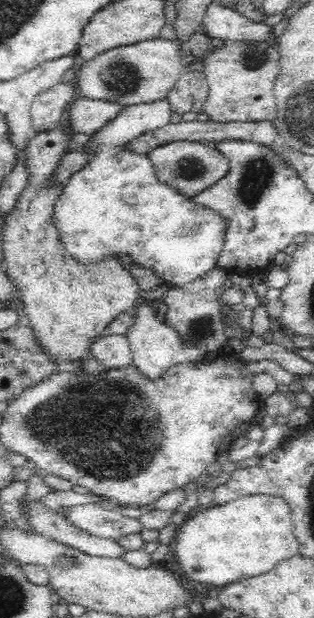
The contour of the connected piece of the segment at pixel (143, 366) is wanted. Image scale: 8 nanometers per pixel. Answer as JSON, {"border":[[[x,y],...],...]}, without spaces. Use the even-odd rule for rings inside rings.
{"border":[[[136,302],[132,306],[132,324],[128,325],[125,338],[128,340],[131,353],[133,354],[133,363],[140,372],[146,377],[156,378],[171,366],[186,361],[202,361],[208,356],[208,352],[202,352],[197,343],[188,342],[181,338],[174,328],[161,323],[156,319],[156,304],[142,304]]]}

